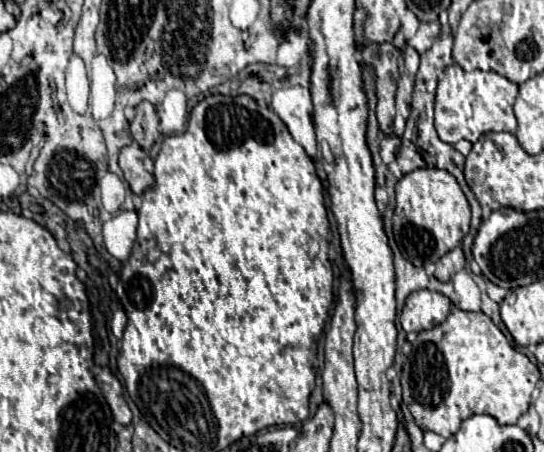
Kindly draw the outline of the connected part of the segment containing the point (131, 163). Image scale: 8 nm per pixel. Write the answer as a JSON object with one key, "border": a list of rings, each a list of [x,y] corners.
{"border":[[[124,147],[120,151],[120,169],[134,195],[142,195],[154,185],[154,175],[144,169],[144,151],[140,147]]]}

